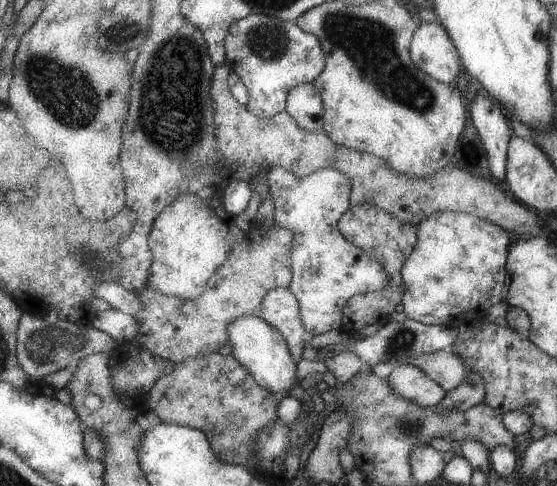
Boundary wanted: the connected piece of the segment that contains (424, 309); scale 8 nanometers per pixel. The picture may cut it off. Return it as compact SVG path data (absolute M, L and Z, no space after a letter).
M435 212L417 225L417 245L401 267L404 283L402 311L406 317L435 326L455 324L484 314L487 308L501 299L505 281L505 255L509 245L509 232L487 220L471 214Z

